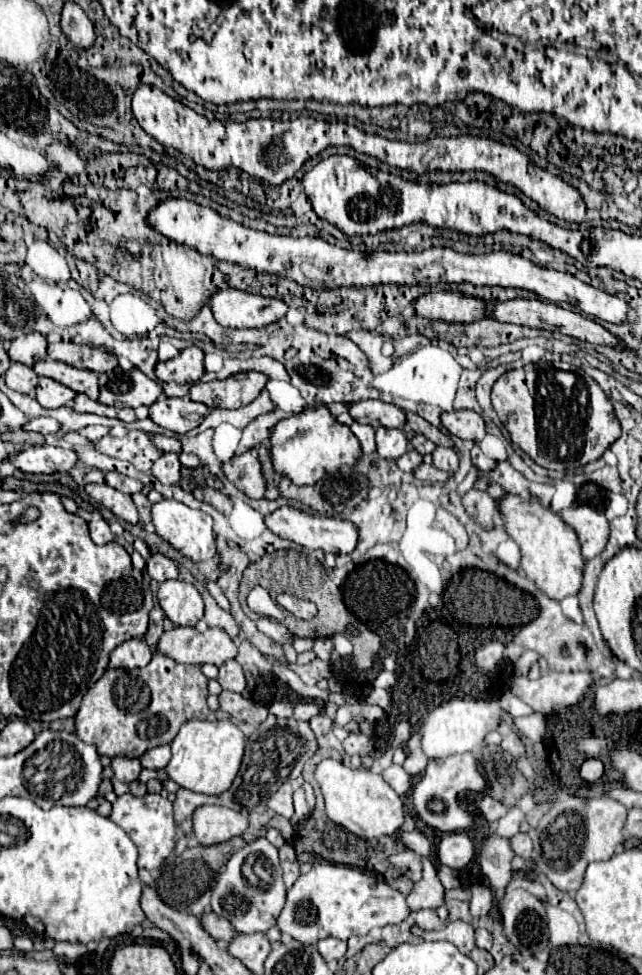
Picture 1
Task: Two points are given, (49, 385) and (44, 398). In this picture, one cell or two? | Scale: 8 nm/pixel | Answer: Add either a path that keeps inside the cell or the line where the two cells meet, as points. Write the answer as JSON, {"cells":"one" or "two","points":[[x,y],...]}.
{"cells":"one","points":[[45,391]]}

